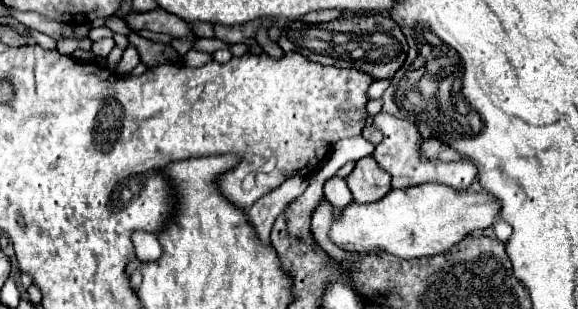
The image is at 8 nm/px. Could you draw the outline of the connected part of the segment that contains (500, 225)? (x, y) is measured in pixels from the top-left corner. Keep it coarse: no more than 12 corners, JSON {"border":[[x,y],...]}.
{"border":[[498,219],[494,225],[496,237],[506,243],[512,235],[512,227]]}

